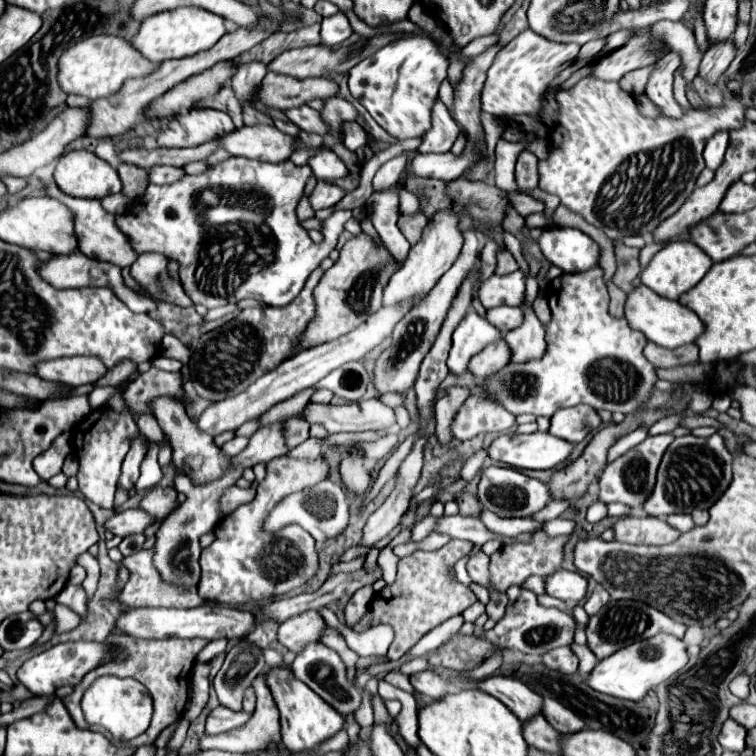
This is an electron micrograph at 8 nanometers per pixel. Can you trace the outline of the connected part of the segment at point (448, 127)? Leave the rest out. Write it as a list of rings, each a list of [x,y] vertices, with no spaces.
[[[436,99],[432,105],[432,127],[424,133],[422,145],[418,147],[418,151],[448,153],[458,135],[460,135],[460,129],[456,127],[456,123],[452,123],[452,117],[448,115],[446,105],[440,99]]]

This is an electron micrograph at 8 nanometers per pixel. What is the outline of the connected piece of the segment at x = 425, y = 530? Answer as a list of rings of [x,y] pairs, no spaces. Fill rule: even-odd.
[[[428,515],[426,519],[422,519],[422,521],[412,529],[410,541],[422,541],[424,537],[428,537],[428,533],[432,533],[432,529],[434,529],[434,523],[436,523],[436,519],[434,519],[432,515]]]

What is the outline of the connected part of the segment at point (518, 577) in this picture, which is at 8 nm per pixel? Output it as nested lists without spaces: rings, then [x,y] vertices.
[[[538,531],[536,535],[532,535],[532,539],[528,543],[504,545],[500,551],[496,551],[490,557],[490,589],[498,591],[498,593],[506,593],[508,587],[522,585],[532,575],[550,577],[554,571],[560,569],[560,565],[564,561],[564,547],[566,547],[568,539],[570,539],[570,535],[548,537],[546,531]]]

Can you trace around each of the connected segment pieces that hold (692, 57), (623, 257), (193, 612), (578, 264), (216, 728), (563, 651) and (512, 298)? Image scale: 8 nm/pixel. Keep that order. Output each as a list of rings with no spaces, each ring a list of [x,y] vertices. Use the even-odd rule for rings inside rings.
[[[660,21],[648,27],[648,33],[658,39],[664,41],[672,51],[678,51],[684,63],[684,77],[690,83],[696,75],[698,75],[700,59],[702,53],[696,47],[694,41],[694,33],[684,27],[680,21]]]
[[[616,243],[616,261],[618,261],[618,269],[614,275],[614,281],[620,289],[624,289],[626,293],[634,291],[634,277],[638,277],[640,273],[640,265],[638,265],[638,249],[634,247],[626,247],[622,243]]]
[[[202,605],[196,609],[130,609],[120,613],[114,627],[136,639],[170,639],[170,637],[184,637],[184,639],[204,637],[210,641],[216,637],[238,639],[248,631],[248,627],[252,627],[252,613],[236,609],[220,609],[212,605]]]
[[[546,227],[538,245],[542,255],[564,273],[586,273],[600,265],[600,245],[574,227]]]
[[[220,705],[220,707],[216,707],[216,709],[208,715],[208,719],[206,719],[206,733],[216,735],[216,733],[230,731],[230,729],[234,729],[234,727],[244,725],[250,717],[252,717],[252,713],[232,711],[232,709]]]
[[[556,647],[552,651],[546,651],[542,655],[542,663],[548,669],[560,671],[560,673],[576,673],[578,671],[578,659],[570,647]]]
[[[514,271],[508,275],[492,275],[480,285],[478,297],[486,309],[498,305],[520,305],[526,289],[526,273]]]

